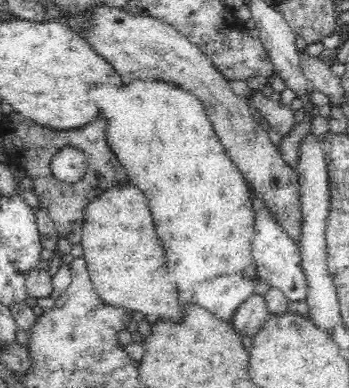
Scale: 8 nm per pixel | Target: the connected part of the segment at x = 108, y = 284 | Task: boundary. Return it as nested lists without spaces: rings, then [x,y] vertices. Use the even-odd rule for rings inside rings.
[[[129,183],[108,189],[86,207],[80,246],[95,292],[107,305],[141,312],[145,317],[151,314],[169,318],[173,323],[182,321],[178,296],[161,296],[172,288],[167,282],[165,252],[156,234],[149,201],[137,187]]]

